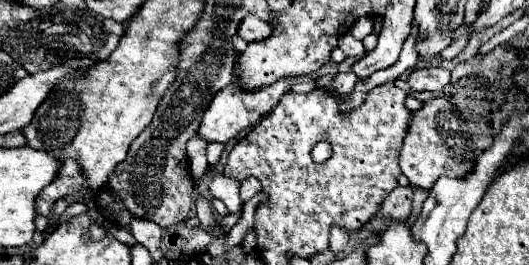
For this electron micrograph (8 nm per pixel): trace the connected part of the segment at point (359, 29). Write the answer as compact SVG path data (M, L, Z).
M363 16L363 18L359 18L359 20L351 26L349 32L351 32L357 40L363 40L367 34L373 32L373 20L371 20L369 16Z

